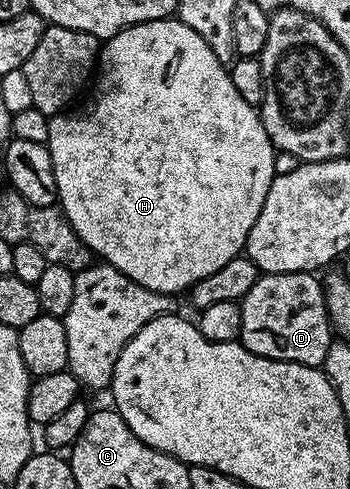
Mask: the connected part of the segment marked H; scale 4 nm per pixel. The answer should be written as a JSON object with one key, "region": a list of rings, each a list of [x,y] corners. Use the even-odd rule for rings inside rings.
{"region":[[[177,17],[136,23],[104,40],[95,68],[95,83],[96,79],[97,96],[89,111],[82,115],[62,113],[52,116],[49,121],[47,146],[51,153],[51,165],[55,169],[57,203],[75,233],[79,233],[98,260],[119,269],[119,273],[152,291],[171,296],[176,296],[177,291],[188,292],[189,288],[203,281],[203,277],[219,273],[227,261],[244,252],[251,225],[255,225],[255,217],[259,217],[259,209],[263,209],[267,189],[271,189],[271,181],[278,170],[274,145],[267,137],[267,129],[263,129],[258,108],[239,97],[239,89],[235,89],[226,64],[215,57],[210,46],[194,29],[181,23]]]}

